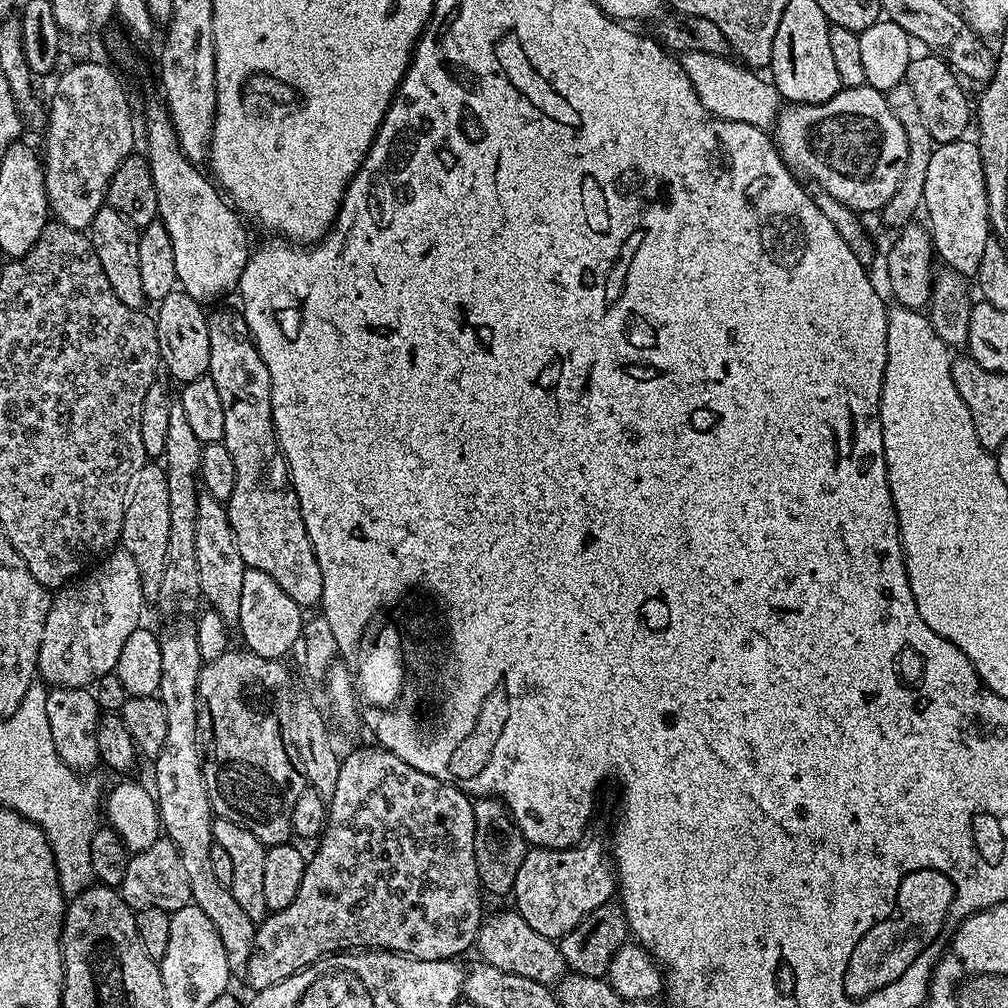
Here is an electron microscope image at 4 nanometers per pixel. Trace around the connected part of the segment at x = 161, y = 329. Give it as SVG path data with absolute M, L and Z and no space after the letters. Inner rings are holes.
M179 290L166 294L164 300L159 301L157 312L154 312L156 321L156 333L158 334L158 346L160 347L160 362L163 371L169 372L174 379L180 380L181 385L194 382L194 378L202 378L208 375L210 366L210 330L208 329L208 312L205 305L194 302L190 294Z

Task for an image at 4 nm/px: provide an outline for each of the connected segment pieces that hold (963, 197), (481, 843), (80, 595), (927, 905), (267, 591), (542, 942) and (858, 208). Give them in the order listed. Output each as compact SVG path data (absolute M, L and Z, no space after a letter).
M961 138L954 142L936 144L930 154L930 166L926 169L926 190L924 191L923 211L928 211L926 227L932 238L932 247L945 269L952 269L963 278L975 277L978 262L982 262L982 253L990 238L987 210L986 178L983 177L982 158L975 139Z
M482 796L473 803L472 809L474 810L474 858L478 866L481 889L485 893L493 892L496 896L507 897L514 886L514 878L518 878L522 858L526 858L528 853L530 847L528 839L514 822L503 800L497 800L494 796Z
M123 550L109 551L99 563L89 567L79 578L65 584L62 590L51 597L48 624L44 628L36 663L39 679L45 685L58 688L88 688L98 677L115 672L118 654L122 654L126 638L130 638L130 634L141 627L140 615L144 612L144 603L144 583L138 562L134 562L131 554Z
M923 868L906 874L898 886L894 914L856 941L846 966L844 993L852 1000L861 1000L882 990L882 986L890 986L890 982L902 978L906 969L927 948L937 943L935 940L939 938L944 923L950 920L955 893L956 888L950 878L938 870Z
M245 567L242 574L242 599L238 606L240 626L238 635L244 639L243 647L262 658L279 660L287 657L292 647L299 645L304 630L305 613L298 602L262 570Z
M514 910L496 912L492 917L485 919L480 925L480 933L476 935L475 951L480 951L479 959L485 964L494 966L498 970L506 970L506 974L522 974L522 978L537 980L539 984L555 985L566 972L564 960L558 950L557 941L547 940L538 930L526 926L526 922Z
M841 88L834 98L821 104L781 107L774 125L774 143L784 165L797 177L813 180L830 199L837 200L837 205L850 208L857 214L879 213L884 204L894 198L894 190L898 190L898 182L906 170L908 135L902 130L898 118L890 114L887 95L877 88Z

